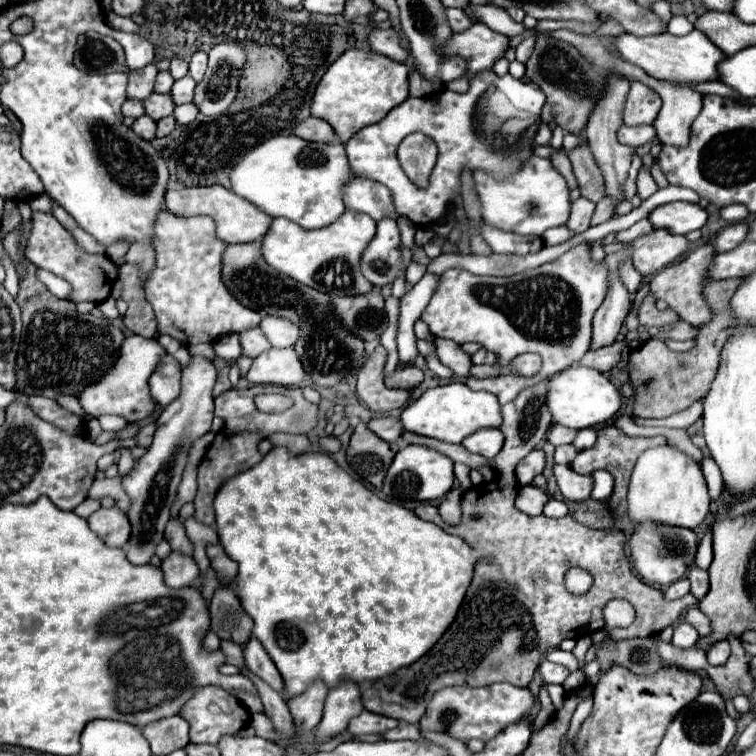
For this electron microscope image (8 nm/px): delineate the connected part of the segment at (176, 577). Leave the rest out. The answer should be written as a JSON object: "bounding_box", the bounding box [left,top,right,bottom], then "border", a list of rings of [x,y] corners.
{"bounding_box":[161,553,199,589],"border":[[[171,553],[163,563],[161,571],[165,577],[165,583],[173,589],[189,587],[193,579],[199,575],[199,567],[195,565],[193,557],[185,557],[181,553]]]}

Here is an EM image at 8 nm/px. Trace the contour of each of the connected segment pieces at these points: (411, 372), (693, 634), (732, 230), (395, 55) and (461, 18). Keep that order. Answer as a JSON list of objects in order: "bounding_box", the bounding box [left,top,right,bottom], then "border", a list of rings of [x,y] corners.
[{"bounding_box":[389,365,423,389],"border":[[[405,365],[405,367],[397,367],[391,377],[389,377],[389,387],[391,389],[411,389],[421,385],[423,381],[423,371],[415,365]]]},{"bounding_box":[673,621,699,649],"border":[[[679,621],[677,625],[675,625],[675,633],[673,633],[673,645],[675,647],[681,647],[681,649],[689,649],[689,647],[693,647],[695,643],[697,643],[697,639],[699,639],[699,633],[695,631],[695,627],[691,627],[689,623],[685,623],[685,621]]]},{"bounding_box":[711,223,749,253],"border":[[[733,223],[733,225],[727,225],[725,229],[721,229],[719,235],[711,243],[715,245],[715,249],[719,253],[731,251],[747,237],[747,233],[749,233],[749,225],[747,223]]]},{"bounding_box":[369,29,405,63],"border":[[[375,29],[369,33],[369,47],[389,59],[405,63],[405,49],[399,45],[399,33],[395,29]]]},{"bounding_box":[445,9,473,33],"border":[[[447,9],[445,15],[447,15],[447,23],[451,25],[451,29],[455,33],[461,31],[461,29],[467,29],[469,25],[473,25],[473,21],[463,13],[463,9]]]}]

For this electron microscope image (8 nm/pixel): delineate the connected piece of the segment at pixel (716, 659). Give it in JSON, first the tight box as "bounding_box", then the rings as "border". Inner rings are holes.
{"bounding_box":[707,641,731,665],"border":[[[721,641],[717,645],[711,645],[711,649],[707,649],[709,665],[725,665],[729,655],[731,655],[731,649],[729,649],[727,641]]]}

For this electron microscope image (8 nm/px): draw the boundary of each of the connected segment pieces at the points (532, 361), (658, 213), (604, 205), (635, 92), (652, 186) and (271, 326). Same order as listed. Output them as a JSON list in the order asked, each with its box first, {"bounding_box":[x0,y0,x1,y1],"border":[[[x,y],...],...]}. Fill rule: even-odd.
[{"bounding_box":[495,353,541,377],"border":[[[523,353],[523,355],[515,357],[509,367],[501,367],[501,369],[495,369],[495,371],[499,375],[517,373],[517,375],[523,375],[523,377],[533,377],[533,375],[539,373],[539,369],[541,369],[541,357],[535,355],[535,353]]]},{"bounding_box":[649,203,707,235],"border":[[[667,203],[649,213],[653,227],[669,229],[677,235],[687,235],[689,231],[701,229],[707,221],[707,211],[701,209],[697,203]]]},{"bounding_box":[591,197,616,226],"border":[[[604,197],[597,203],[595,209],[595,215],[592,216],[591,226],[604,223],[613,217],[616,203],[610,198]]]},{"bounding_box":[623,81,661,125],"border":[[[631,81],[631,89],[623,109],[625,125],[645,125],[653,123],[661,109],[661,97],[647,85],[639,81]]]},{"bounding_box":[637,167,659,199],"border":[[[641,167],[639,177],[637,177],[637,193],[639,193],[639,197],[641,197],[641,199],[647,199],[647,197],[651,197],[657,189],[659,189],[659,187],[657,187],[657,183],[653,181],[649,169],[647,169],[647,167]]]},{"bounding_box":[259,315,299,347],"border":[[[267,315],[267,317],[263,317],[259,327],[263,329],[265,337],[269,339],[269,343],[273,347],[293,347],[297,341],[299,327],[293,325],[289,319]]]}]

